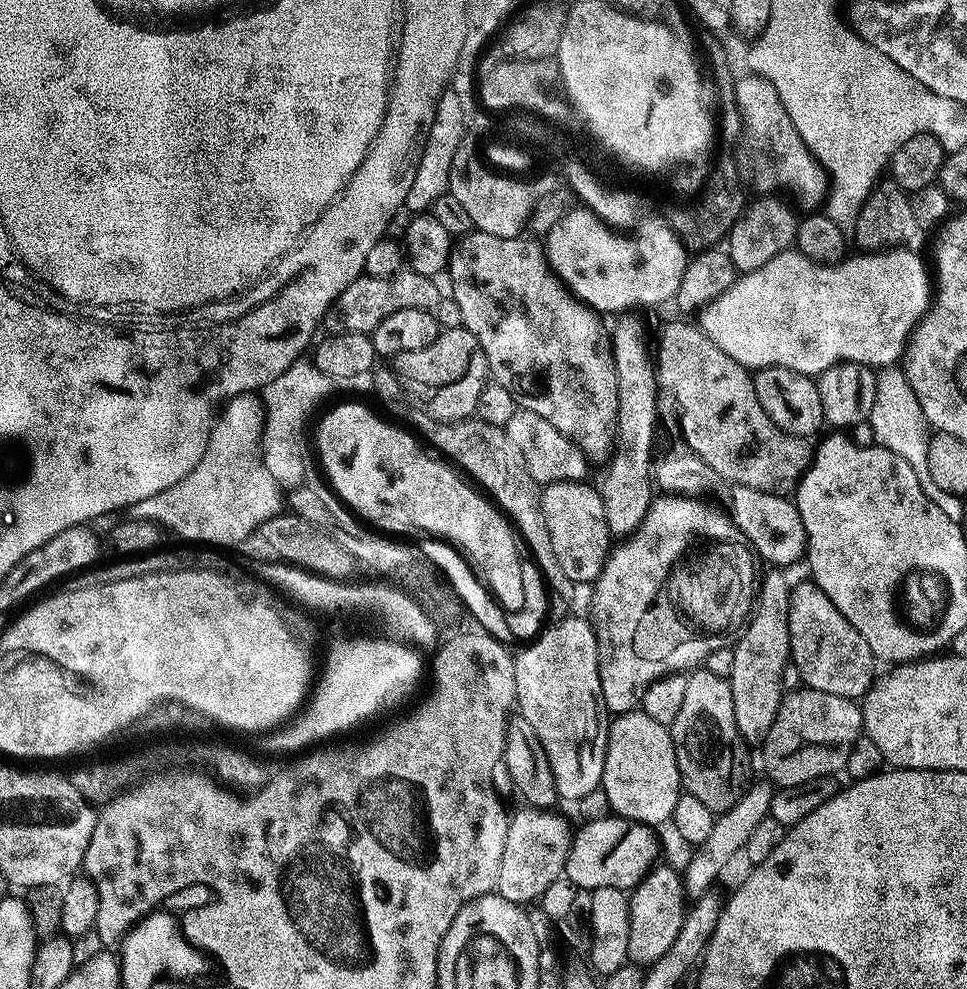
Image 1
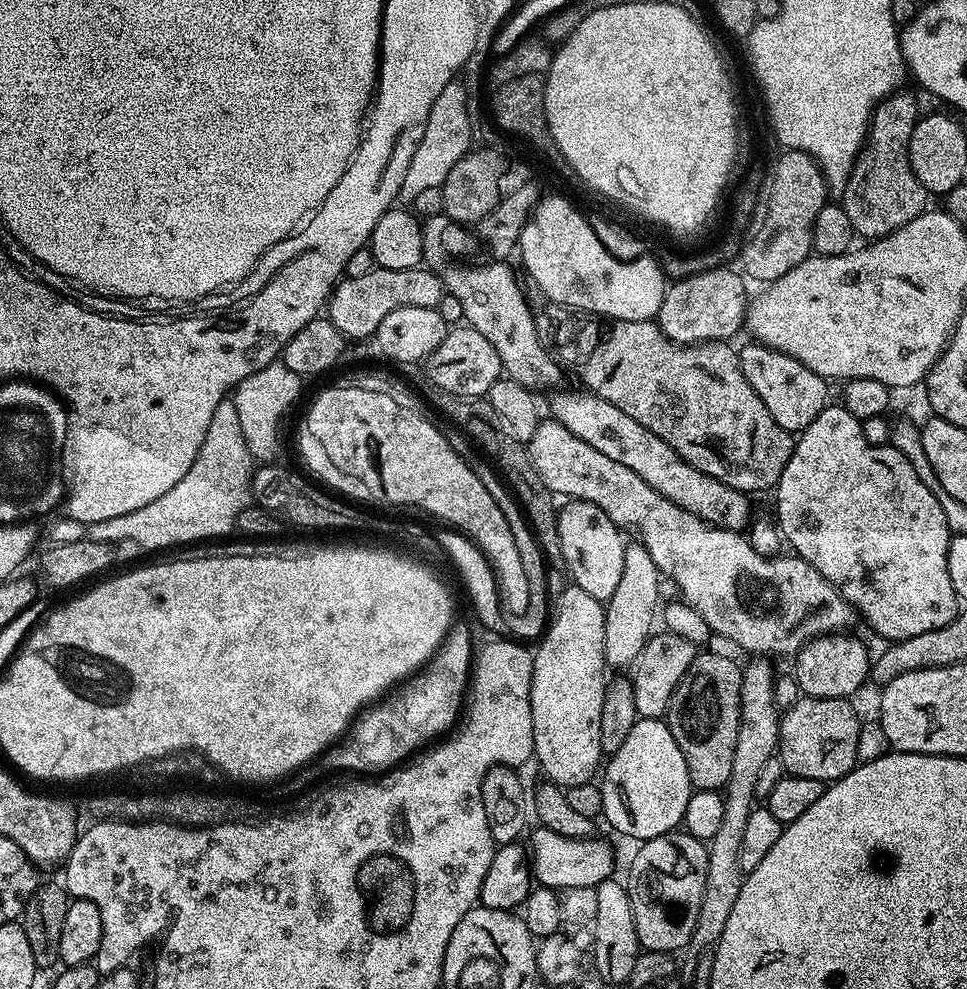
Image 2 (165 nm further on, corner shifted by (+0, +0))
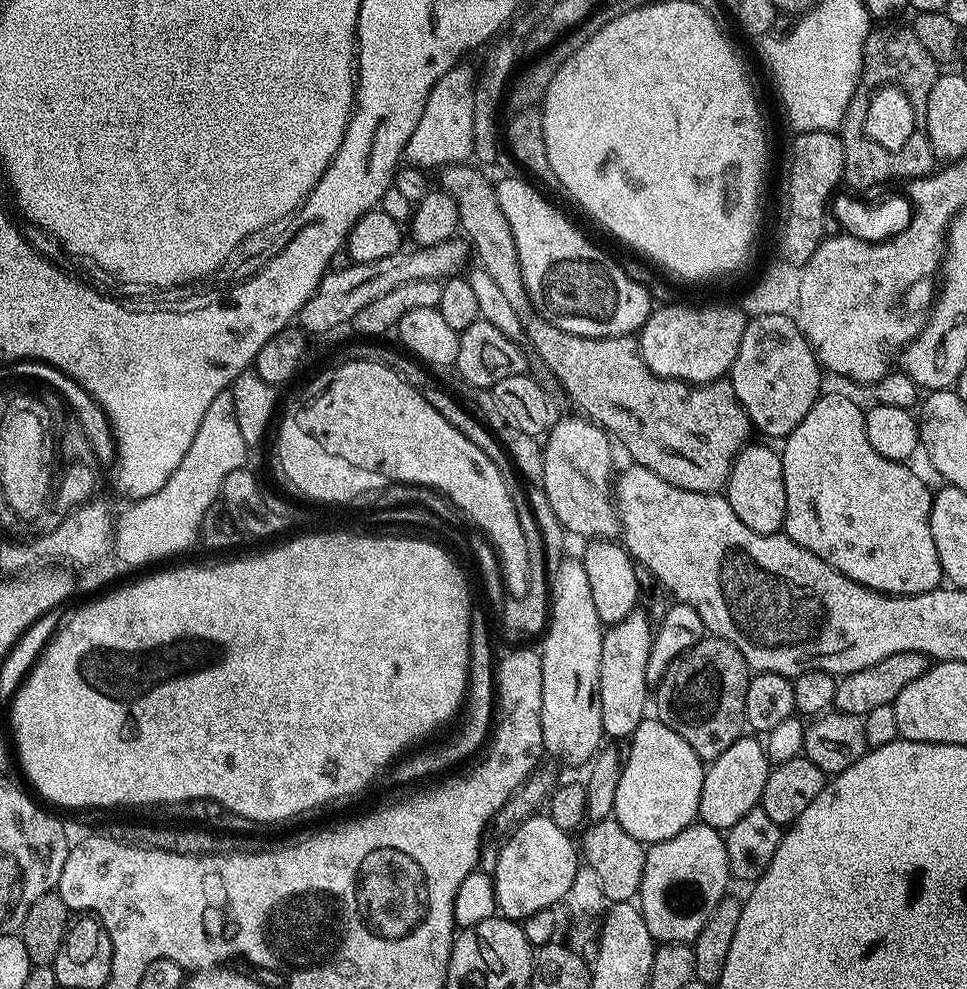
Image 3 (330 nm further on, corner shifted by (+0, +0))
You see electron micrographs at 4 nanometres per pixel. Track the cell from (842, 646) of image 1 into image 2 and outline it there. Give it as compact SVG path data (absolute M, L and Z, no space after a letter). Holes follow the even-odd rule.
M852 634L818 636L796 653L794 675L803 695L842 700L855 697L855 692L864 683L869 683L870 655L868 656L862 641L855 640L854 637L848 635Z

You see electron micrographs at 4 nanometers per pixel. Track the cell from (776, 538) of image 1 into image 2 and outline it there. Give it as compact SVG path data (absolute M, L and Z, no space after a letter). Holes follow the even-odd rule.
M579 391L554 395L550 402L551 417L587 445L594 446L594 450L599 450L614 462L629 467L652 489L670 498L675 505L682 506L684 510L708 523L722 525L732 531L742 532L747 529L753 512L749 502L751 499L745 493L690 466L662 438L610 402L587 391Z

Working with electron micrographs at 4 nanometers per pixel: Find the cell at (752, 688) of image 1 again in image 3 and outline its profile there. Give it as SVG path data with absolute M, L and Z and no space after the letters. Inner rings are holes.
M749 442L736 456L728 475L726 495L734 514L758 534L781 531L786 518L786 486L782 474L781 453L764 444Z

